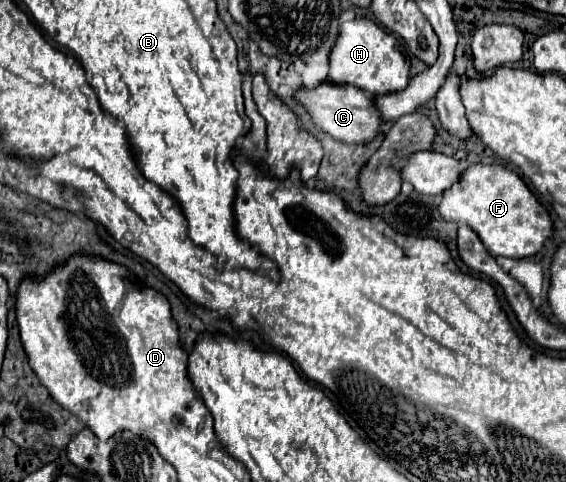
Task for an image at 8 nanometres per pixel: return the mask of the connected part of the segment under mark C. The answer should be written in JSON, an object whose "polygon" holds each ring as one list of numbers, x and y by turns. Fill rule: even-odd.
{"polygon":[[324,80,314,88,298,86,294,90,294,100,304,108,304,112,310,116,310,122,318,130,342,142,370,142,378,134,378,128,382,124,372,104,372,98,368,98,364,90,354,88,350,84,336,84,336,82]]}

